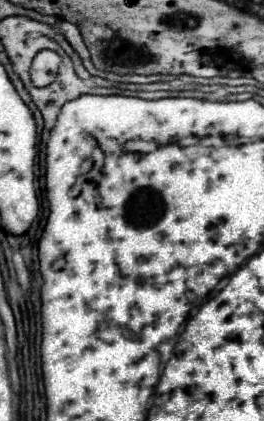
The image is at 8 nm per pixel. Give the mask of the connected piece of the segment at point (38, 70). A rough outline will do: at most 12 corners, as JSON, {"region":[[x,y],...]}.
{"region":[[41,50],[33,58],[31,80],[49,86],[57,76],[61,56]]}

